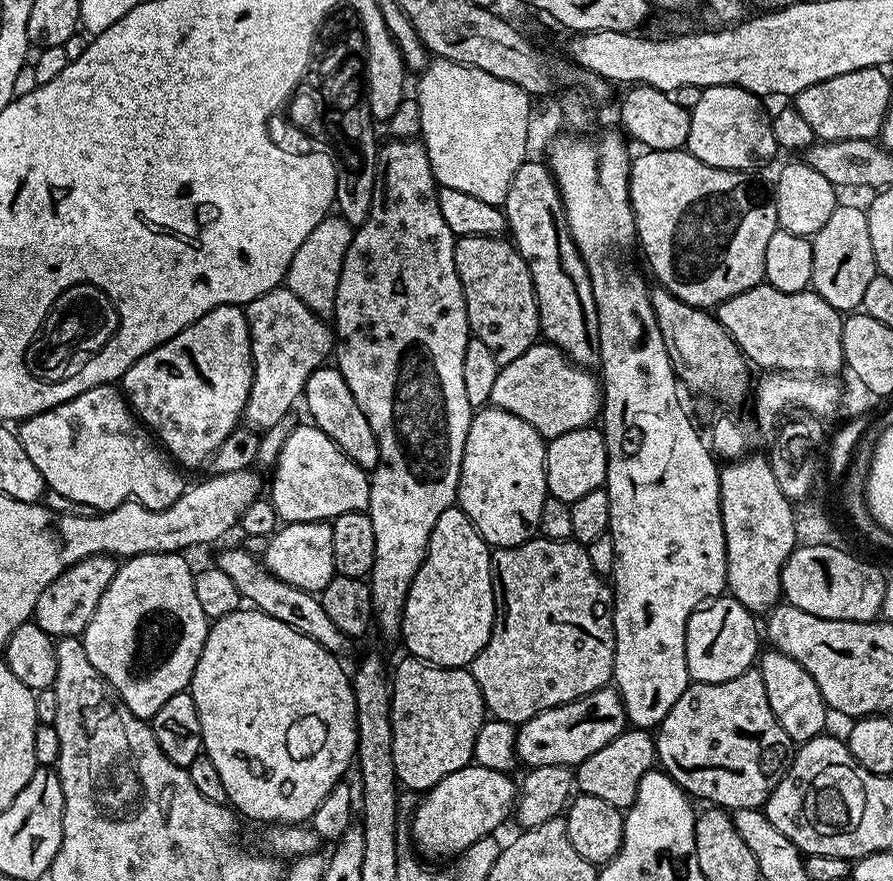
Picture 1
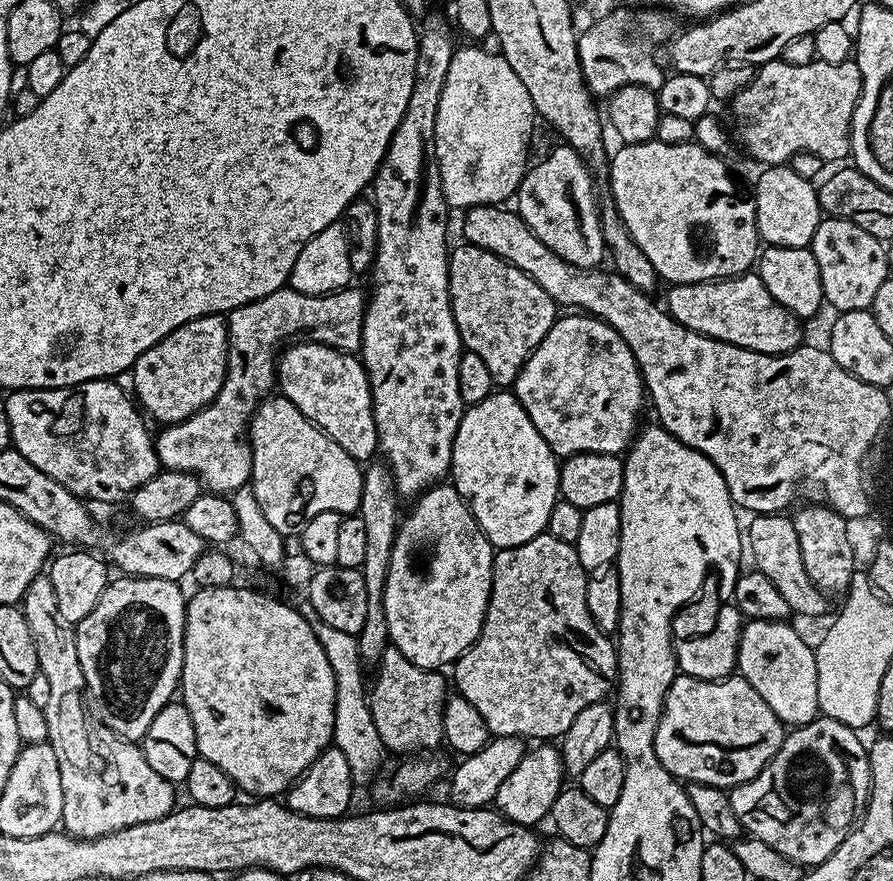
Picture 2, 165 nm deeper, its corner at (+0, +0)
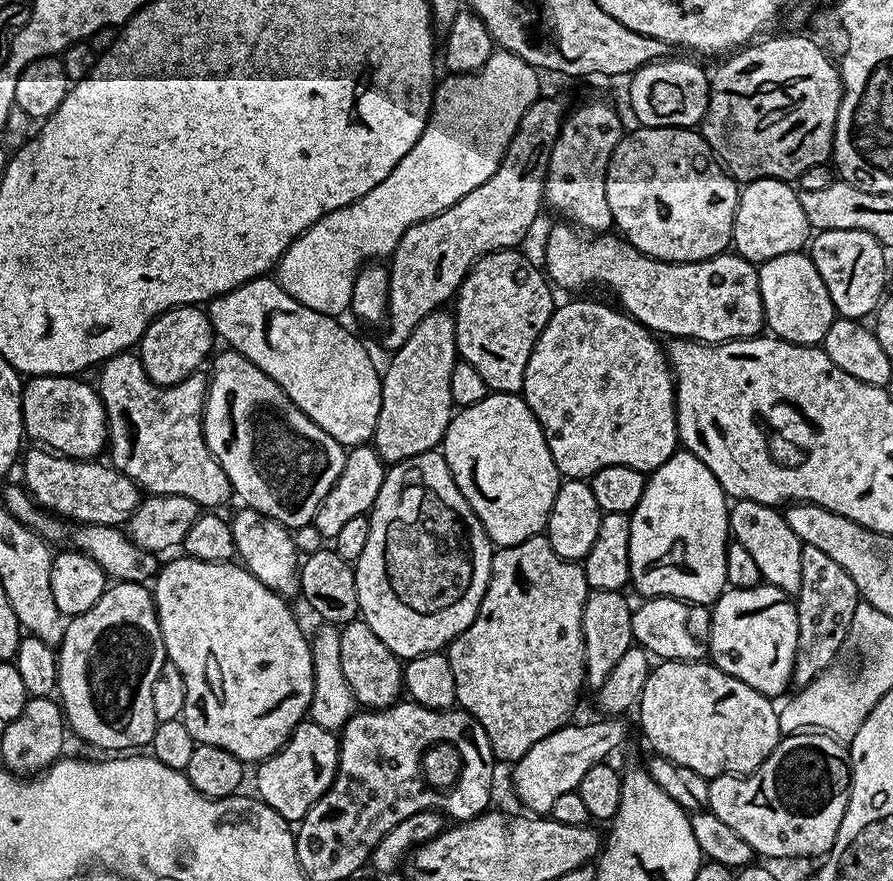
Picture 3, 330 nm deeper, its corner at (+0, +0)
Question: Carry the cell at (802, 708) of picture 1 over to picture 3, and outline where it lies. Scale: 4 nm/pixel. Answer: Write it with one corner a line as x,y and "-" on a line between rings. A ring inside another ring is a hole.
763,582
753,588
725,587
724,593
711,605
710,615
711,663
766,697
783,697
792,684
794,654
798,650
798,614
789,593

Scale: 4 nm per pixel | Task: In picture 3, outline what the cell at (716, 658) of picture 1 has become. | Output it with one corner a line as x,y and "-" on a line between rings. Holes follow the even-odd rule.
648,598
641,608
632,613
632,638
639,647
660,660
699,660
708,656
708,635
712,618
709,609
703,604
688,604
682,607
681,601
667,598
-
684,608
680,616
674,613
-
656,655
656,656
655,656

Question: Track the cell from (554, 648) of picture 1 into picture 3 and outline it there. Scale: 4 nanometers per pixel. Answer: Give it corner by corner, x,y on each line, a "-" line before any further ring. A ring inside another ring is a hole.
547,535
531,536
526,542
493,551
490,582
478,614
468,629
447,645
446,655
450,670
454,670
456,704
482,722
497,761
521,760
534,742
542,742
573,719
576,699
586,688
582,610
589,591
583,567
554,554

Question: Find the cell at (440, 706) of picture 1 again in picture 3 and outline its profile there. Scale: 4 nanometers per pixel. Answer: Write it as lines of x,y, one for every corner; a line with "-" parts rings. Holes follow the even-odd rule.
362,618
351,620
339,629
343,677
349,683
357,705
368,710
388,708
401,699
404,692
404,664

